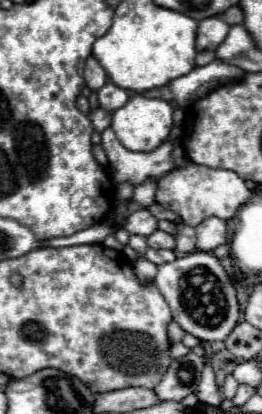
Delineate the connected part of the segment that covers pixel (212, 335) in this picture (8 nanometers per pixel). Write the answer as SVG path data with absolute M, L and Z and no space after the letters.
M192 252L178 256L174 262L160 264L154 284L166 298L168 306L172 308L174 322L186 330L188 334L196 336L202 342L224 340L240 318L240 306L236 298L236 290L220 264L220 260L212 252Z

